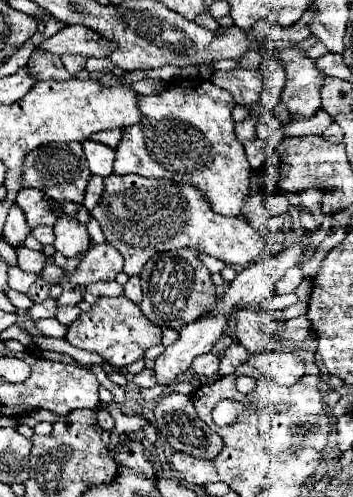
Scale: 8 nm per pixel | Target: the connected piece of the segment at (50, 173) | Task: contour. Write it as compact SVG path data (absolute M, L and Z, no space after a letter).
M68 142L68 144L48 144L32 150L22 166L22 186L24 188L38 188L40 192L48 194L48 198L54 200L70 200L70 202L82 202L84 190L90 178L90 170L86 164L86 156L80 142Z

